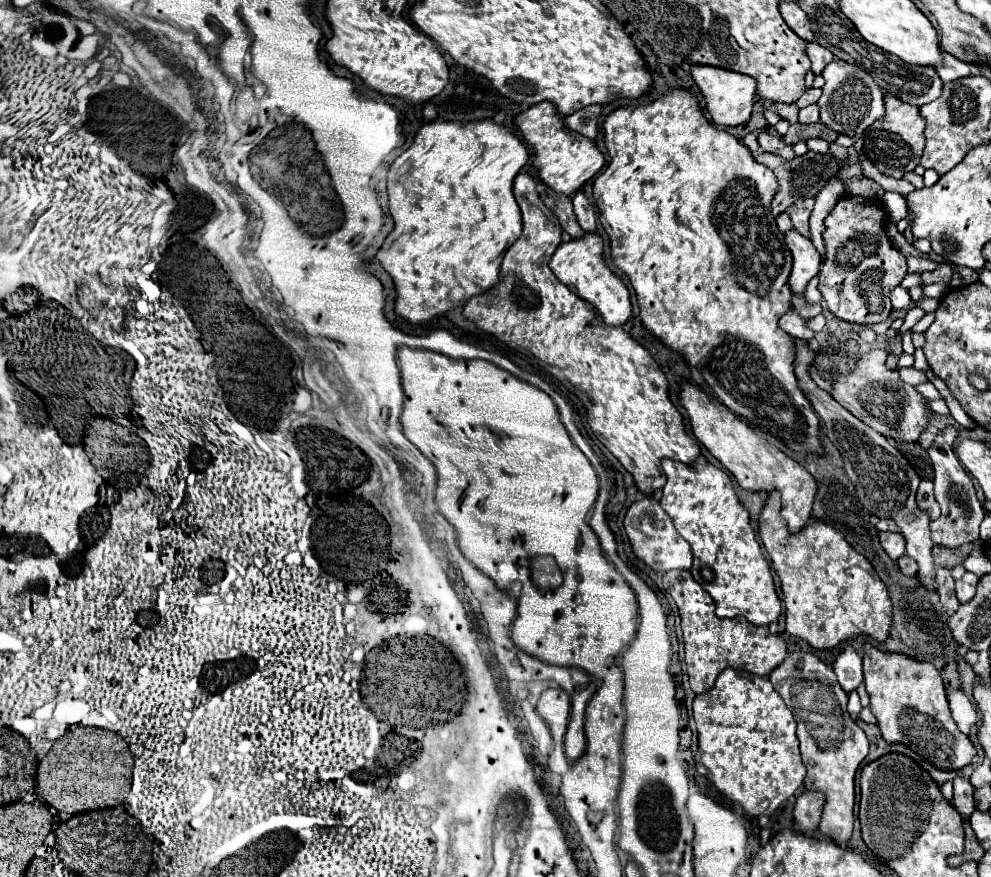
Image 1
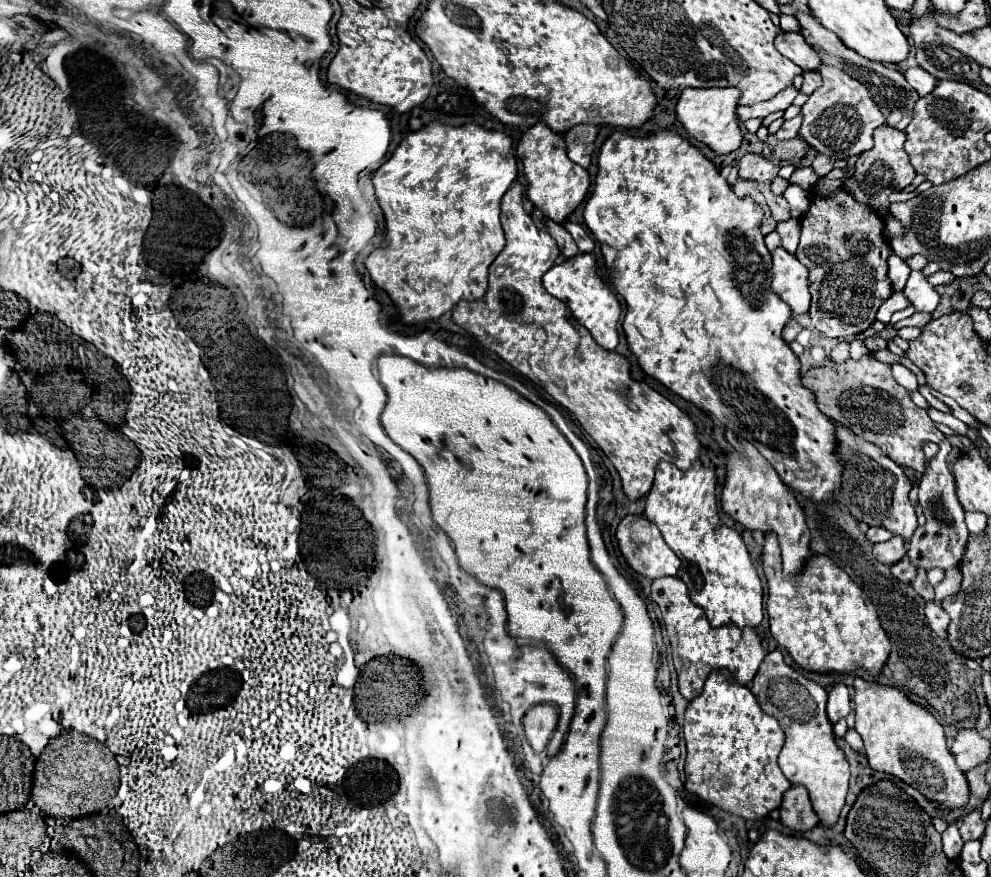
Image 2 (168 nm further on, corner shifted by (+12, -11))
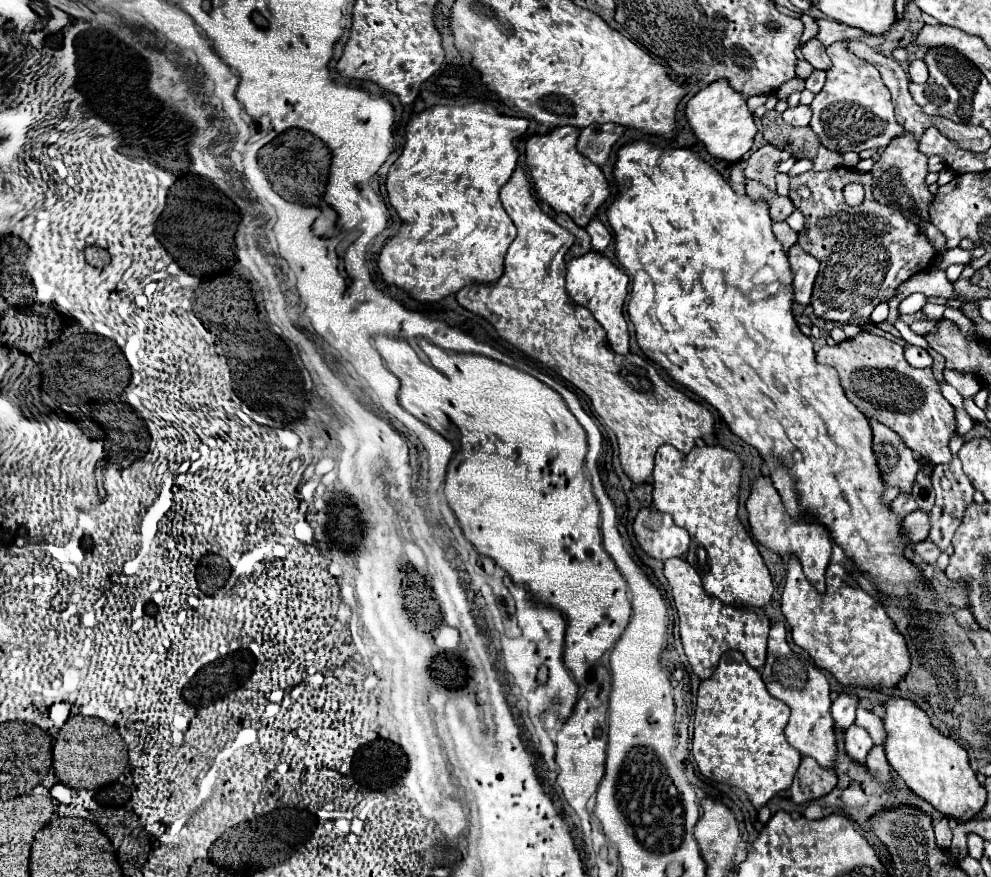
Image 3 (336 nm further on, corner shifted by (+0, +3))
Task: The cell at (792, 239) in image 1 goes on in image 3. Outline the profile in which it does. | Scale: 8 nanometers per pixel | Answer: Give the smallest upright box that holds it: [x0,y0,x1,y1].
[788,244,818,304]

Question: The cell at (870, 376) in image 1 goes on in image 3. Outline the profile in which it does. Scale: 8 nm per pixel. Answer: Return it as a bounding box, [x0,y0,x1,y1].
[816,332,956,464]

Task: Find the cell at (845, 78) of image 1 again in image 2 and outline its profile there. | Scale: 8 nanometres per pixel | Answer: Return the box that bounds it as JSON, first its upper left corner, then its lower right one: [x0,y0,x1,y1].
[800,64,886,160]

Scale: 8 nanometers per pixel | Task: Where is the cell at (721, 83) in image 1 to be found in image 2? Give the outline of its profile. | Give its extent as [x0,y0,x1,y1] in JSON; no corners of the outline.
[676,88,742,156]

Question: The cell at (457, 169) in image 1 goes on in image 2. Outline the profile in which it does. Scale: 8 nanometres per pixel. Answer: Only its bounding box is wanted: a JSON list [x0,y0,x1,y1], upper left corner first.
[366,124,518,324]

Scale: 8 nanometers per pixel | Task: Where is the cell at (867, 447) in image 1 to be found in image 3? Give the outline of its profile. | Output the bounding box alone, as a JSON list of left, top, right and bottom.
[870,420,920,494]

